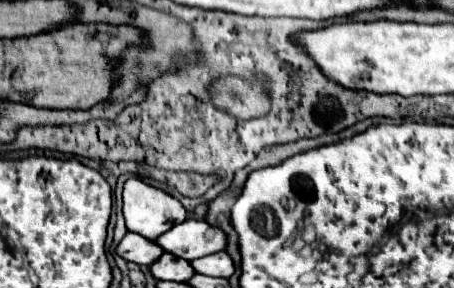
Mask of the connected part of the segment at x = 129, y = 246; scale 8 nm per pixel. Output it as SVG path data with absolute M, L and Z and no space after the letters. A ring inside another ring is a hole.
M127 233L121 239L121 243L117 245L115 253L119 257L123 257L125 261L131 261L131 263L137 263L137 265L147 265L147 267L163 255L161 247L157 247L153 241L143 239L141 235L135 235L135 233Z

